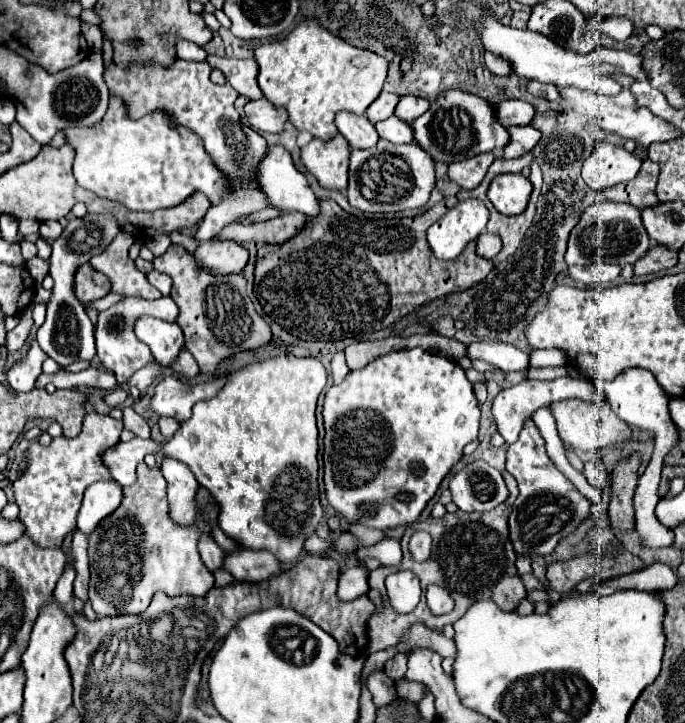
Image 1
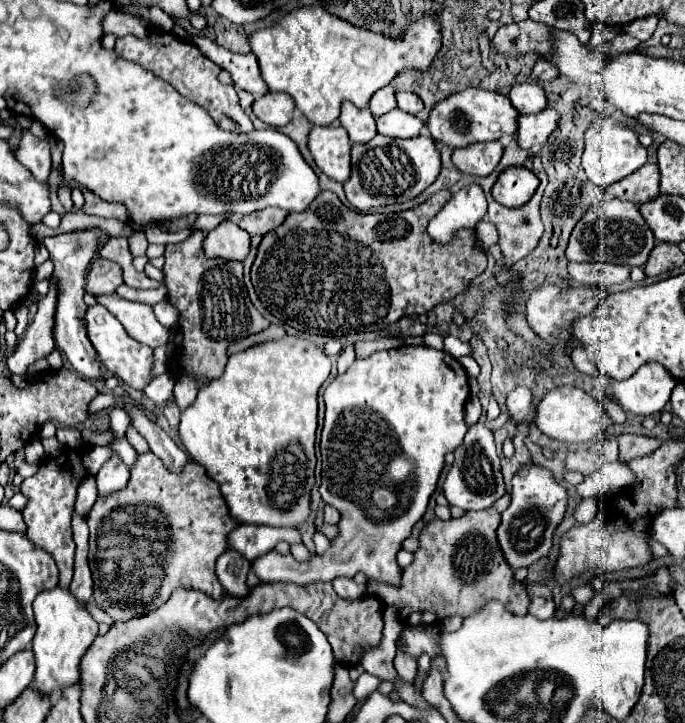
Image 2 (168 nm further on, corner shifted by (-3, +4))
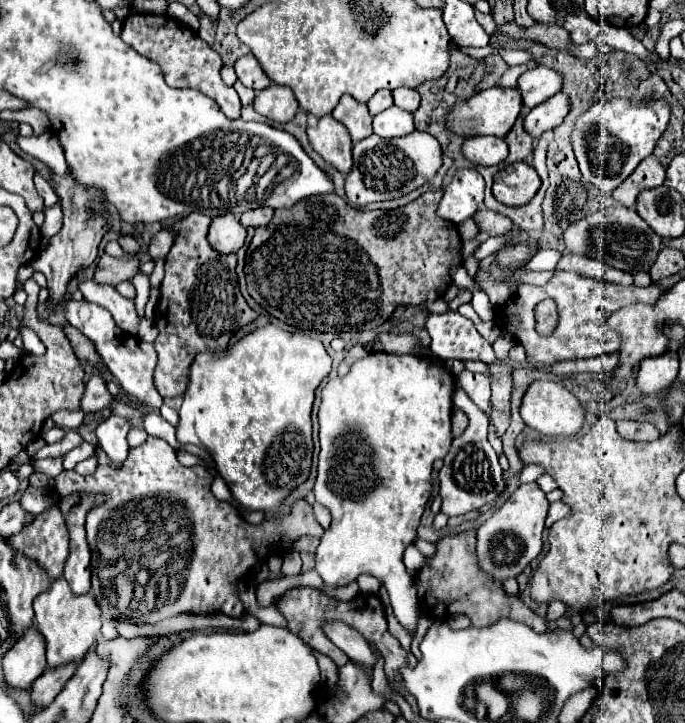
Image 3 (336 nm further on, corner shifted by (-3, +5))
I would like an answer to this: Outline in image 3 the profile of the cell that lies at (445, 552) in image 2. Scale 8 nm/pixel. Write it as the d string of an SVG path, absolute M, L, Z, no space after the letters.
M469 529L455 535L445 535L435 543L437 545L435 555L427 559L427 563L421 567L421 571L415 577L421 613L427 615L425 607L433 607L433 599L435 599L441 601L449 609L449 613L467 615L471 619L471 625L475 627L487 627L495 623L495 619L509 617L527 623L535 631L545 631L547 621L543 617L535 615L517 595L507 595L501 581L493 579L487 571L479 567L477 551L475 551L475 543L477 543L475 535L477 529Z

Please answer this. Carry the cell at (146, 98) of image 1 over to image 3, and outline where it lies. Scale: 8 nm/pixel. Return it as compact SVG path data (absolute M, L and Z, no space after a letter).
M131 15L123 23L121 39L127 45L131 45L137 53L159 63L165 75L165 81L171 87L197 89L203 95L211 97L227 115L227 119L241 117L241 101L237 91L233 87L227 87L219 75L219 69L223 67L221 55L215 49L211 49L195 31L187 29L185 25L181 25L179 21L167 15Z

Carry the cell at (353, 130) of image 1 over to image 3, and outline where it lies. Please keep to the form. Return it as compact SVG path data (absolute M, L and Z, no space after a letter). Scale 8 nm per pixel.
M343 95L339 105L333 109L331 113L339 123L343 123L351 135L351 139L357 143L365 137L369 137L373 133L373 127L371 127L371 113L367 109L367 105L363 103L357 103L353 97L349 95Z

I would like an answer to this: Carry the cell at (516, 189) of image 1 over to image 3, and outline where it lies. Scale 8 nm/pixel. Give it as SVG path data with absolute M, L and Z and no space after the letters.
M511 163L497 171L493 177L493 195L497 201L509 207L521 207L529 203L531 197L541 187L537 171L527 163Z

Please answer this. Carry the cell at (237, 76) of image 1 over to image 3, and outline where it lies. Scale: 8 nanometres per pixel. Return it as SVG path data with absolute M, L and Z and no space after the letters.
M249 53L249 55L243 55L237 59L235 63L235 73L239 77L239 81L249 87L249 89L255 89L255 91L261 91L265 87L271 85L271 79L263 73L259 61Z

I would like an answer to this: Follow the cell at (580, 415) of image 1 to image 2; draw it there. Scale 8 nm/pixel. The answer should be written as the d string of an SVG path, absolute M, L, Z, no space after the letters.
M557 386L557 388L549 390L539 400L533 424L545 436L549 436L553 440L561 440L561 442L567 442L567 444L581 444L581 442L589 442L593 438L599 438L611 426L611 418L583 390L573 388L573 386Z

